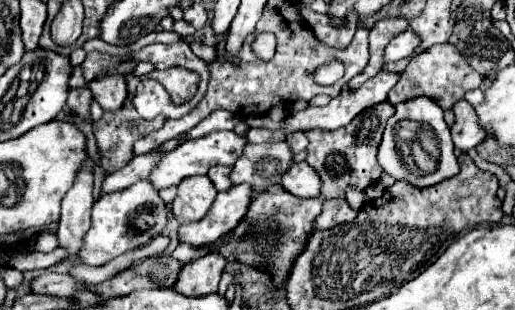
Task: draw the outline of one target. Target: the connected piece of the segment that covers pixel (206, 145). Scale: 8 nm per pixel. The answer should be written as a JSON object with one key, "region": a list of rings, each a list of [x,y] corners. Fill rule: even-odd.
{"region":[[[216,131],[216,133],[208,133],[208,135],[194,139],[194,141],[186,141],[182,145],[178,145],[174,151],[170,151],[162,157],[160,165],[152,171],[150,181],[154,183],[156,189],[164,189],[164,187],[170,187],[170,185],[178,185],[186,177],[206,175],[208,169],[214,167],[214,165],[234,167],[234,161],[242,155],[242,149],[246,145],[248,145],[248,139],[234,133],[234,131]]]}

